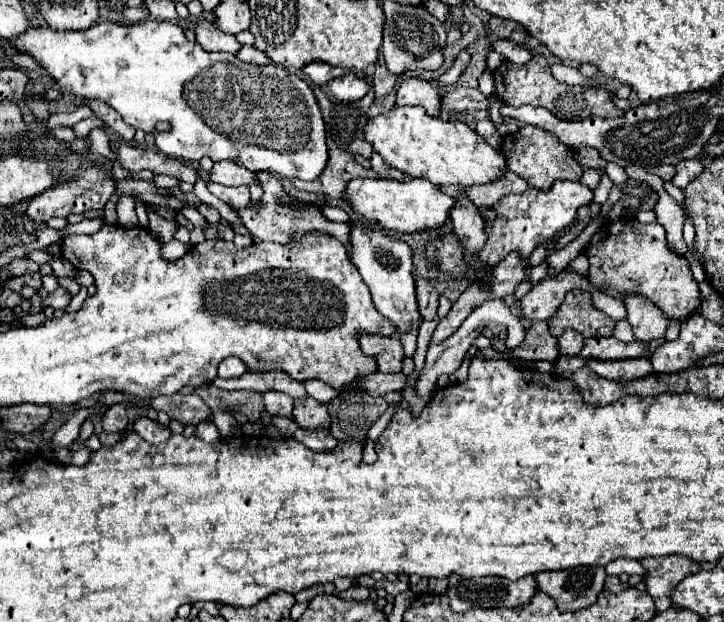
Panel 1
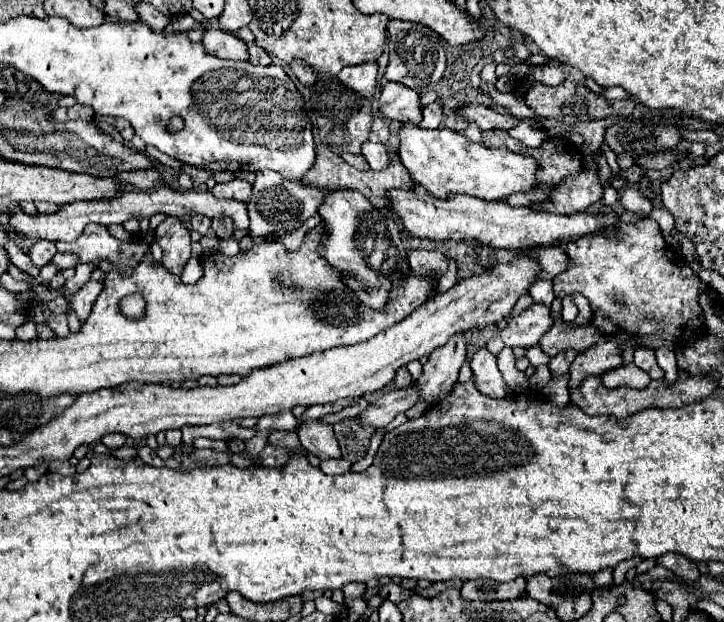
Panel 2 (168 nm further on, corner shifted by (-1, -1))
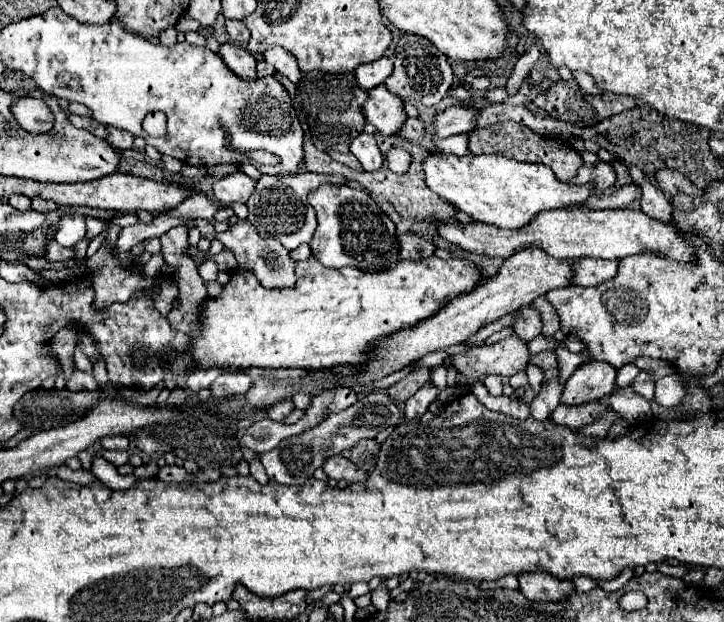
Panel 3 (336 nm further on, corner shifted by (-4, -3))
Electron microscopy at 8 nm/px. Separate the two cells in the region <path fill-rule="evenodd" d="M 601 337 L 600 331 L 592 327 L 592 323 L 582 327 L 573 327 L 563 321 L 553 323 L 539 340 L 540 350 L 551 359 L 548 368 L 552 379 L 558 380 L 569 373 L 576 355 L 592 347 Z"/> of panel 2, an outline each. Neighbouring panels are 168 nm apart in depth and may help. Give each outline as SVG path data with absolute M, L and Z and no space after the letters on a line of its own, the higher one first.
M557 321L542 335L539 347L550 359L566 350L575 350L577 354L585 352L592 347L602 335L592 323L582 327L571 326L569 323Z
M571 349L553 356L548 364L552 379L558 380L562 375L569 373L570 365L576 359L576 355L577 352Z

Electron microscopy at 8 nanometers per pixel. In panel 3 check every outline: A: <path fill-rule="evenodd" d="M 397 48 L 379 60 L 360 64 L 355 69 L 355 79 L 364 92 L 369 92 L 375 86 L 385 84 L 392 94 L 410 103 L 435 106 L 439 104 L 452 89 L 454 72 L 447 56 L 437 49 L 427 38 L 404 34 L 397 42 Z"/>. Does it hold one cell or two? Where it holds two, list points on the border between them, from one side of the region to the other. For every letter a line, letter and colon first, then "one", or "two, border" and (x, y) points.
A: two, border (392, 53), (392, 70), (384, 82)

